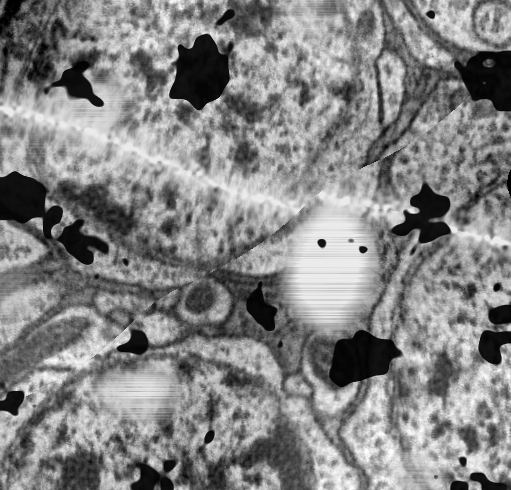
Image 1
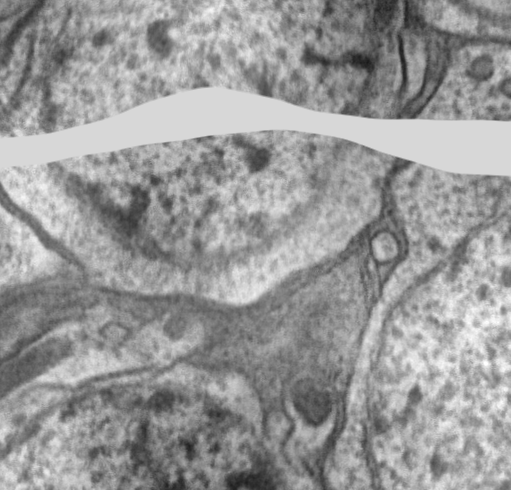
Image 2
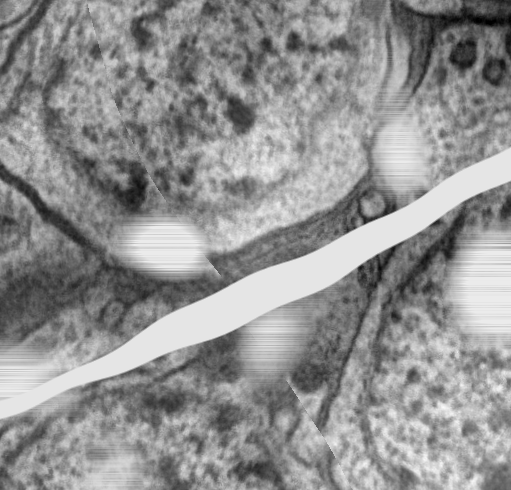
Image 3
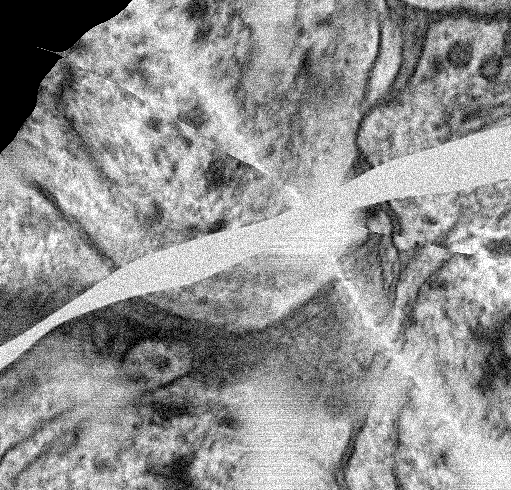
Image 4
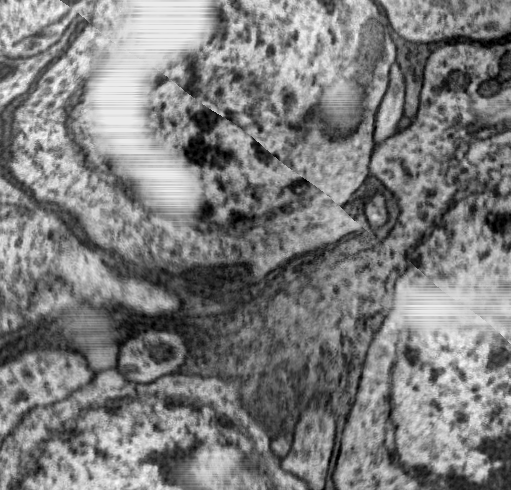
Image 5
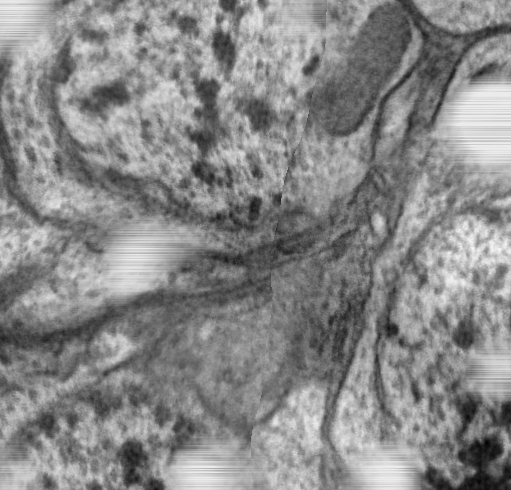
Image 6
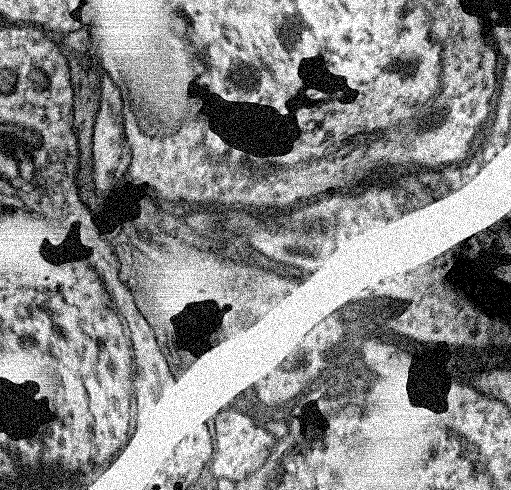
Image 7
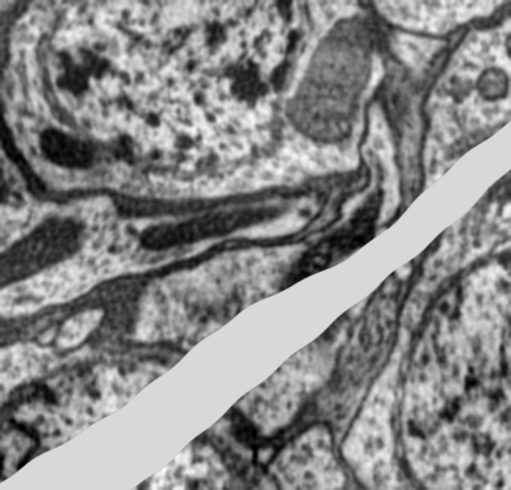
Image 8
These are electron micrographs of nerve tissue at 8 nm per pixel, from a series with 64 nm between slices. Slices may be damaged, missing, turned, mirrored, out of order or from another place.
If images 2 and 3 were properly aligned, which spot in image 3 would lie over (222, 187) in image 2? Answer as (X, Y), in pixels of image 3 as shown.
(207, 145)

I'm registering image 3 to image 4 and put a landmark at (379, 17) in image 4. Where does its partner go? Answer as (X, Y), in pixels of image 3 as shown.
(388, 32)

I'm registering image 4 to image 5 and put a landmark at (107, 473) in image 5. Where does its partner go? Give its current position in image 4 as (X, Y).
(103, 485)

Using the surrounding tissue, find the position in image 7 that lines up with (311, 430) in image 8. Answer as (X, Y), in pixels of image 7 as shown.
(238, 418)

